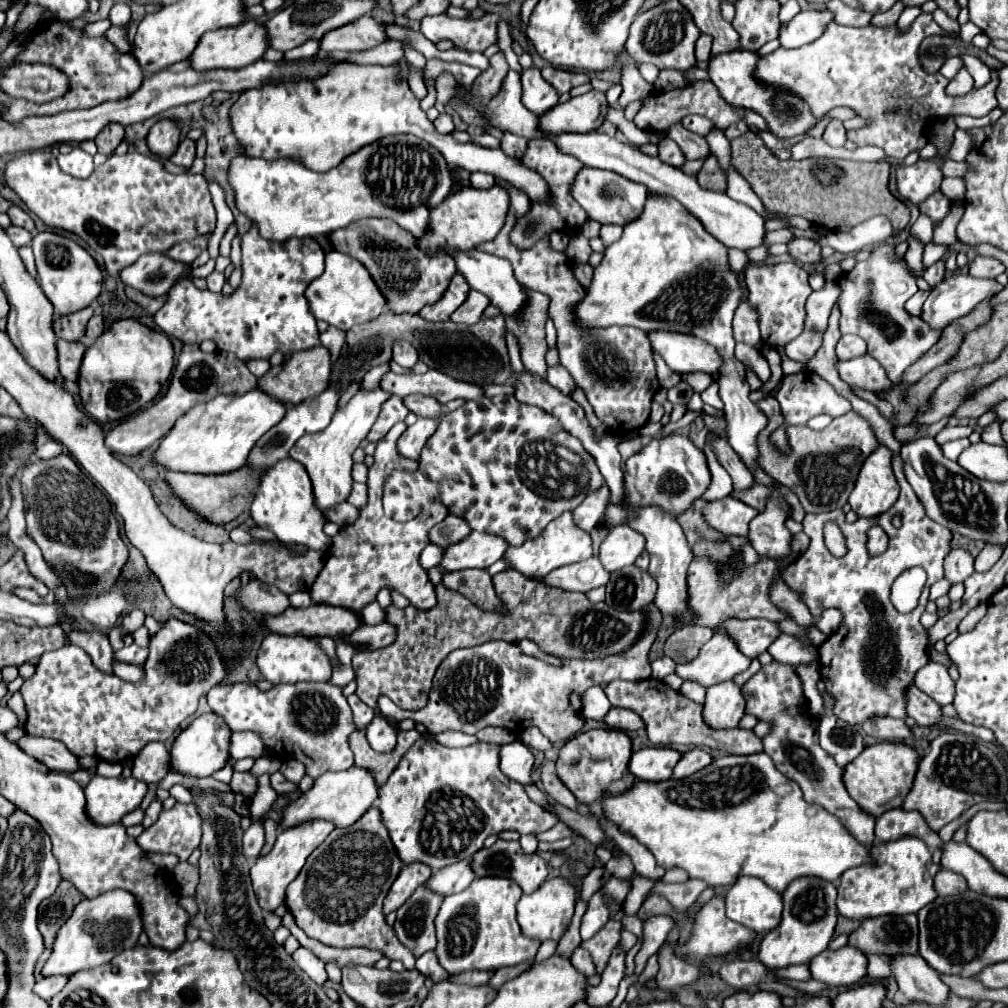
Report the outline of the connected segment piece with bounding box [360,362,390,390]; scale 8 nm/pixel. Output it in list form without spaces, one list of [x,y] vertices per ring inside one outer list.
[[[389,363],[376,366],[367,372],[363,378],[360,389],[361,390],[373,390],[376,386],[379,385],[380,380],[384,374],[390,371]]]

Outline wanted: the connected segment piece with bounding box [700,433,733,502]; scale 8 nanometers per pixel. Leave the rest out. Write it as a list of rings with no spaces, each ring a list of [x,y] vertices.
[[[709,433],[703,448],[712,474],[712,481],[708,490],[700,498],[708,502],[724,498],[733,491],[733,482],[730,475],[728,475],[726,470],[721,466],[712,451],[711,443],[713,440],[714,436]]]

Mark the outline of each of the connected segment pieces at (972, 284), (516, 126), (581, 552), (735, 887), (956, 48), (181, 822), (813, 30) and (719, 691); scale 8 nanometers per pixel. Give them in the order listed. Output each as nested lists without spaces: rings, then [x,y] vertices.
[[[950,274],[944,278],[942,284],[938,284],[936,288],[932,288],[928,300],[922,306],[922,314],[920,318],[932,328],[932,330],[944,330],[952,320],[968,314],[978,302],[998,294],[1004,286],[998,284],[996,280],[984,280],[984,278],[974,278],[970,274]]]
[[[510,70],[508,76],[504,78],[502,90],[496,98],[490,100],[486,108],[480,108],[490,124],[498,126],[500,130],[508,130],[512,134],[524,136],[526,140],[530,138],[546,138],[538,130],[538,116],[528,112],[522,102],[520,102],[522,86],[520,86],[520,74],[516,70]]]
[[[564,512],[562,516],[552,520],[536,538],[526,540],[518,548],[508,548],[506,554],[504,554],[504,560],[514,570],[524,574],[526,578],[544,578],[548,572],[552,572],[552,570],[556,570],[560,566],[582,562],[582,560],[588,560],[590,556],[592,556],[592,540],[590,540],[590,536],[584,530],[576,528],[570,512]]]
[[[740,876],[726,892],[726,916],[758,934],[766,934],[780,924],[782,908],[782,894],[760,878]]]
[[[932,36],[932,38],[926,38],[922,44],[920,44],[920,66],[924,72],[928,74],[936,74],[940,64],[950,56],[956,56],[956,54],[972,54],[976,58],[980,58],[982,62],[986,62],[990,68],[1002,68],[1004,64],[996,58],[992,58],[986,50],[978,50],[976,46],[972,44],[964,44],[962,40],[948,40],[944,36]]]
[[[180,804],[162,810],[160,818],[146,828],[136,840],[146,852],[176,854],[180,860],[188,860],[192,850],[202,838],[202,818],[196,804]]]
[[[828,10],[800,12],[798,16],[794,16],[792,20],[784,22],[780,26],[780,34],[778,34],[780,46],[800,48],[800,46],[816,40],[824,32],[824,24],[828,24],[830,20],[832,20],[832,14]]]
[[[730,680],[708,688],[702,716],[704,722],[714,730],[736,728],[744,716],[744,698],[740,696],[740,686]]]

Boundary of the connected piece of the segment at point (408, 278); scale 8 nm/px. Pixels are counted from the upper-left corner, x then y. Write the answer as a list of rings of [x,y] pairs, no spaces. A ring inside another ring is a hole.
[[[358,220],[330,234],[334,250],[356,258],[368,268],[378,288],[384,292],[390,310],[396,314],[416,314],[420,308],[438,302],[456,274],[456,262],[450,256],[424,256],[424,252],[412,244],[412,238],[410,232],[404,232],[398,224],[392,224],[392,220]]]

